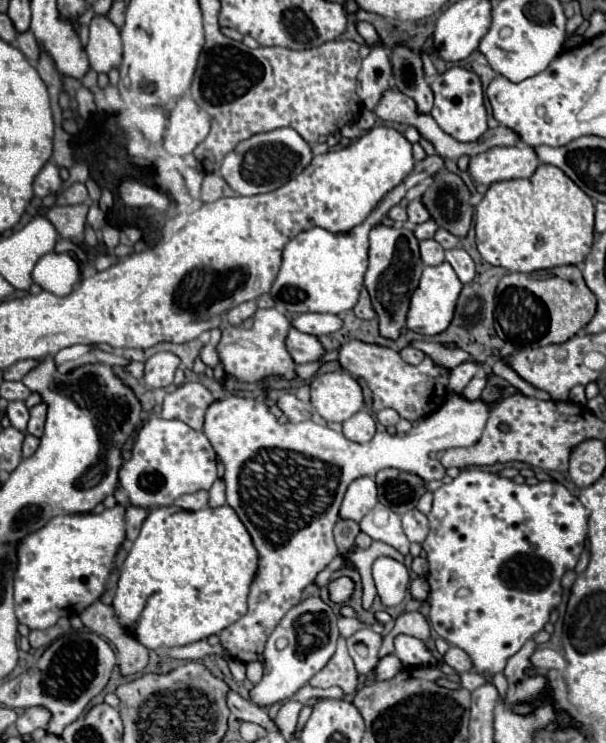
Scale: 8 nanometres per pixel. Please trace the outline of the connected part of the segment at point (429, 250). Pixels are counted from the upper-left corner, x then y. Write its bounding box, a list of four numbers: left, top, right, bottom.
[419,239,445,265]

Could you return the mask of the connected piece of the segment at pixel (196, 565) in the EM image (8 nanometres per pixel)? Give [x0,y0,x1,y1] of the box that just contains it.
[113,505,259,649]

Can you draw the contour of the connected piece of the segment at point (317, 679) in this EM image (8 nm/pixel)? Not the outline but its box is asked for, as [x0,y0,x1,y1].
[309,637,359,695]

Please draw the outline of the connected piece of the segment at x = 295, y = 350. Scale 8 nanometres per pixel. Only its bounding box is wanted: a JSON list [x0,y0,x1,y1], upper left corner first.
[287,329,325,363]

